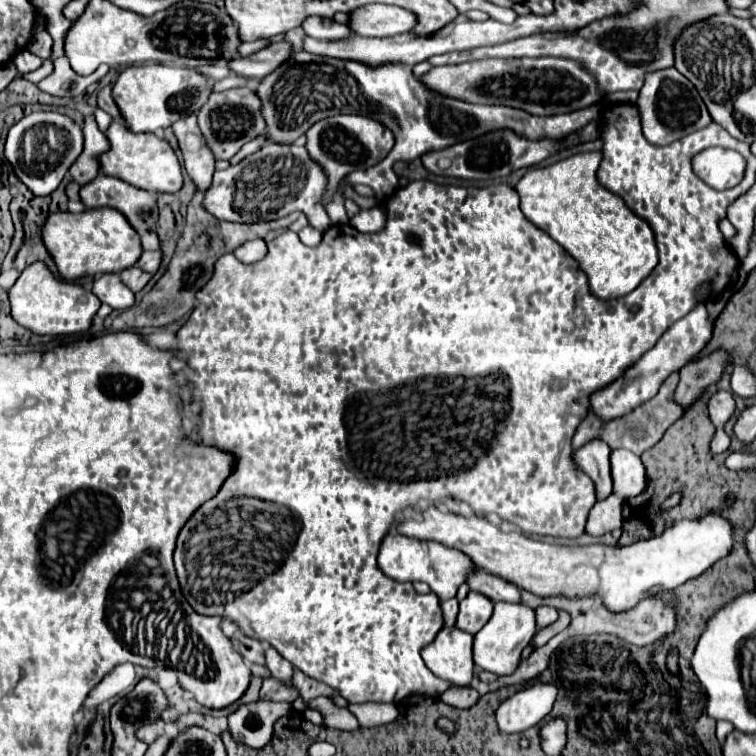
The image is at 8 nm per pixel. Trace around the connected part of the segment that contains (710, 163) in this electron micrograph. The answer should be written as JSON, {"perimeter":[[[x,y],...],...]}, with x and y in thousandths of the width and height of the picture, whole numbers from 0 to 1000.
{"perimeter":[[[942,194],[929,200],[915,213],[918,229],[947,251],[959,251],[978,243],[987,226],[987,210],[955,194]]]}

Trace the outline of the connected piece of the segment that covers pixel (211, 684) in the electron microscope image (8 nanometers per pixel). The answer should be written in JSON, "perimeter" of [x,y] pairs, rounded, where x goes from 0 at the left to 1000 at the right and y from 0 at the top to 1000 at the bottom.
{"perimeter":[[[243,800],[243,803],[249,806],[249,813],[243,816],[243,821],[251,829],[246,853],[241,856],[241,864],[235,866],[235,874],[238,874],[235,888],[246,893],[243,911],[254,917],[257,925],[270,935],[296,938],[323,919],[323,914],[331,906],[333,888],[328,880],[323,880],[320,866],[315,866],[307,858],[304,845],[296,843],[291,832],[291,821],[294,821],[291,816],[270,816],[270,813],[262,813],[251,800]]]}

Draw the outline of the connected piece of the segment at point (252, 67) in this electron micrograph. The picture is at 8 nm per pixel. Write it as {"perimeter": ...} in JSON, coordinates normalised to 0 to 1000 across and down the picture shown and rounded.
{"perimeter":[[[378,54],[354,60],[328,75],[312,75],[302,83],[304,94],[325,102],[325,104],[347,104],[354,94],[362,94],[362,89],[368,89],[368,83],[373,83],[373,78],[378,78],[378,73],[384,73],[384,60]]]}

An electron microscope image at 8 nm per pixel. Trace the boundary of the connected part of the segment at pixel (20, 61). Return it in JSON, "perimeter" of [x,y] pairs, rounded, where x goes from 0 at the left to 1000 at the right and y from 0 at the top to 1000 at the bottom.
{"perimeter":[[[26,67],[19,75],[19,86],[21,86],[24,97],[40,97],[40,94],[48,94],[56,86],[56,78],[42,73],[42,70],[37,70],[37,67]]]}

